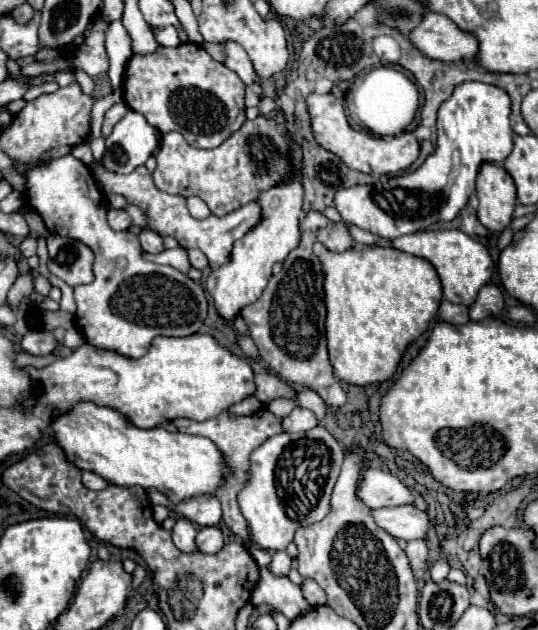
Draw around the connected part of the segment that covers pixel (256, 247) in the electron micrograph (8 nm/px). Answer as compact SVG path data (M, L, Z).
M293 139L293 151L291 151L291 161L295 163L295 175L281 187L269 189L259 195L259 203L263 209L263 221L251 229L245 237L237 239L233 243L231 259L229 263L213 269L207 277L207 293L213 299L213 305L217 309L217 315L223 319L225 325L231 325L239 311L251 303L255 303L269 277L271 277L271 267L277 261L283 261L295 245L299 245L299 217L301 217L301 205L303 205L303 185L301 185L301 175L299 175L299 159L301 159L301 145L299 141Z

